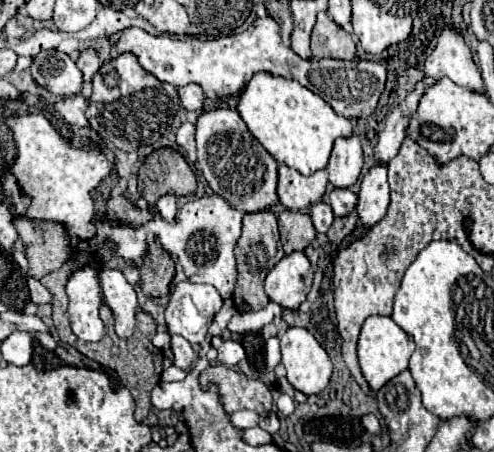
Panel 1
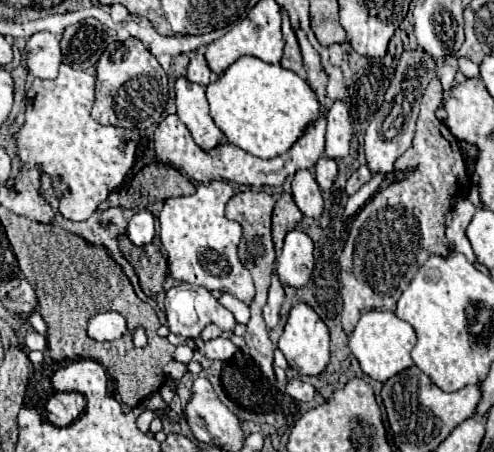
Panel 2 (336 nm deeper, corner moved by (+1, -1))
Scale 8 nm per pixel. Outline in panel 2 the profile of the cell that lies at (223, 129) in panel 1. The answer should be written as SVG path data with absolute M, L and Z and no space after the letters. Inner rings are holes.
M178 78L176 80L176 106L178 106L178 112L176 112L178 118L186 124L194 142L202 150L210 152L216 146L220 146L220 142L224 140L224 134L218 130L218 126L214 124L210 116L206 92L202 86L192 84L186 78Z

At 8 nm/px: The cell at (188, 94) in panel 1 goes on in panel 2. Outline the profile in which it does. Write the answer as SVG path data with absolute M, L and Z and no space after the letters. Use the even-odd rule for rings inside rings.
M194 54L192 58L190 58L190 64L188 64L188 76L186 76L190 82L196 82L196 84L200 84L200 86L208 86L208 84L212 84L212 82L216 82L216 74L214 72L210 72L210 68L206 66L206 60L204 60L204 56L202 54Z

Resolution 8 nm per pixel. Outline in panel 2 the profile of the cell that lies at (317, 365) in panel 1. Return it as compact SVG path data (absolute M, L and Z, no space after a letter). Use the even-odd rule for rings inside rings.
M296 304L290 310L288 322L284 326L284 334L278 340L278 348L284 352L288 364L292 368L296 368L300 374L304 376L318 376L324 372L328 360L330 360L330 352L328 352L328 328L322 322L322 318L308 306L308 304Z

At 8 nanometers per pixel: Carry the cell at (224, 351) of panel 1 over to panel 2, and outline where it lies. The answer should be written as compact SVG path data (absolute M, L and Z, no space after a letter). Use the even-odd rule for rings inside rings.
M214 338L214 340L208 340L202 344L202 352L208 360L226 360L226 358L232 358L234 352L236 352L236 346L232 344L230 338Z

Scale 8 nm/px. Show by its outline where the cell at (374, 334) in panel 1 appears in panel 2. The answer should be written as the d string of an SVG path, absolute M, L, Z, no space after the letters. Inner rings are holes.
M372 310L362 314L348 342L350 352L360 362L364 374L368 374L372 380L378 382L386 382L390 376L412 366L410 352L414 344L416 344L414 328L408 322L400 320L394 312L382 312L382 310Z

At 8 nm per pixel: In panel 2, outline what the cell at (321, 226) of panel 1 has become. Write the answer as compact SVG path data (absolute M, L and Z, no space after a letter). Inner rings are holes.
M300 170L298 174L294 174L292 196L294 196L294 202L304 216L308 216L308 218L322 216L322 210L324 210L322 192L320 192L310 170Z

